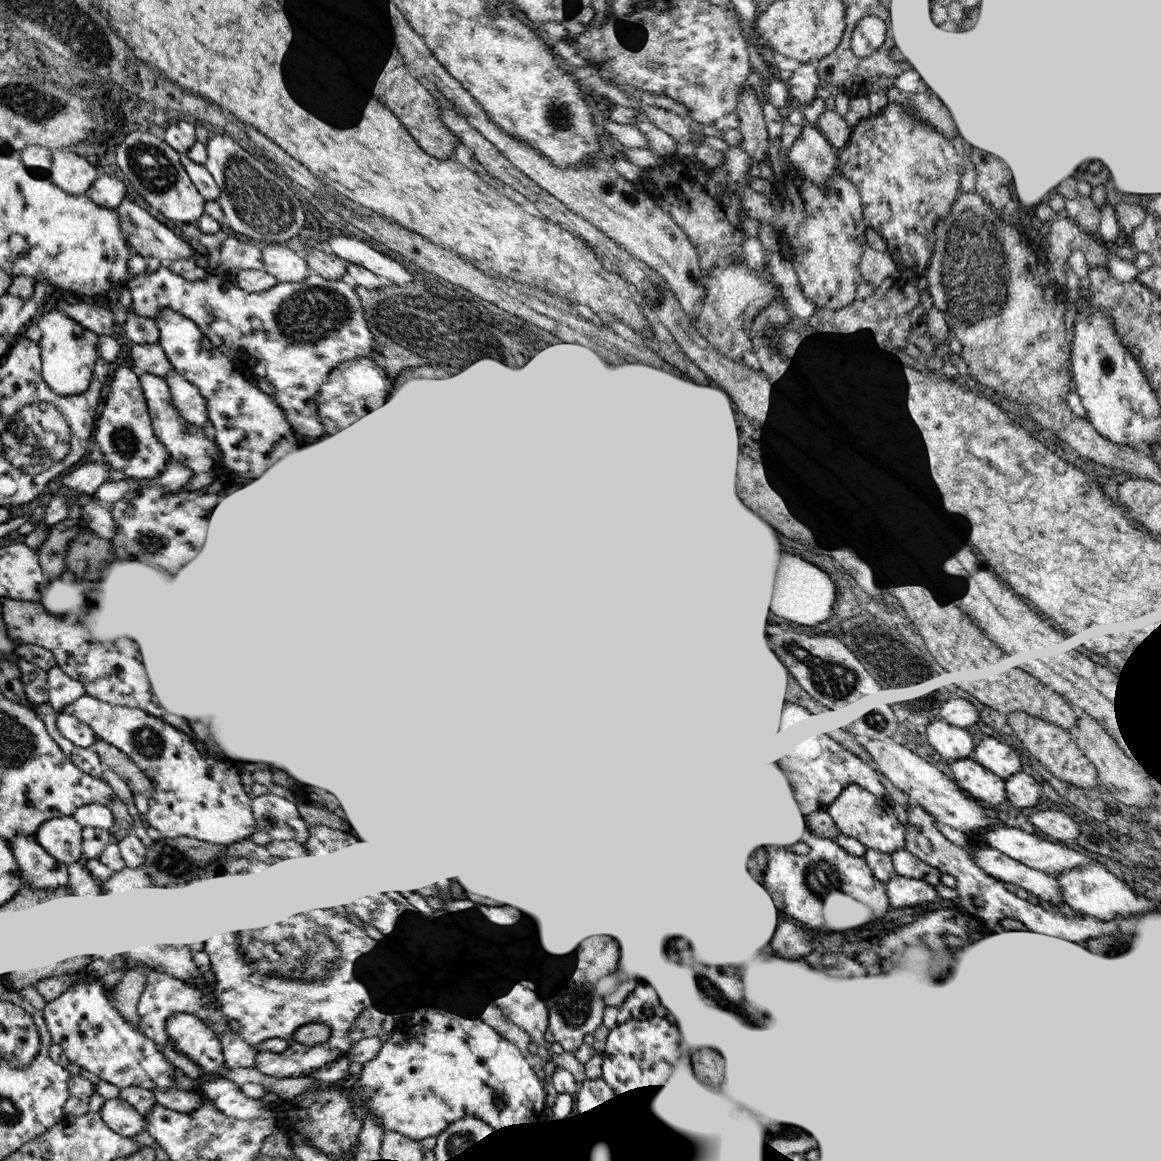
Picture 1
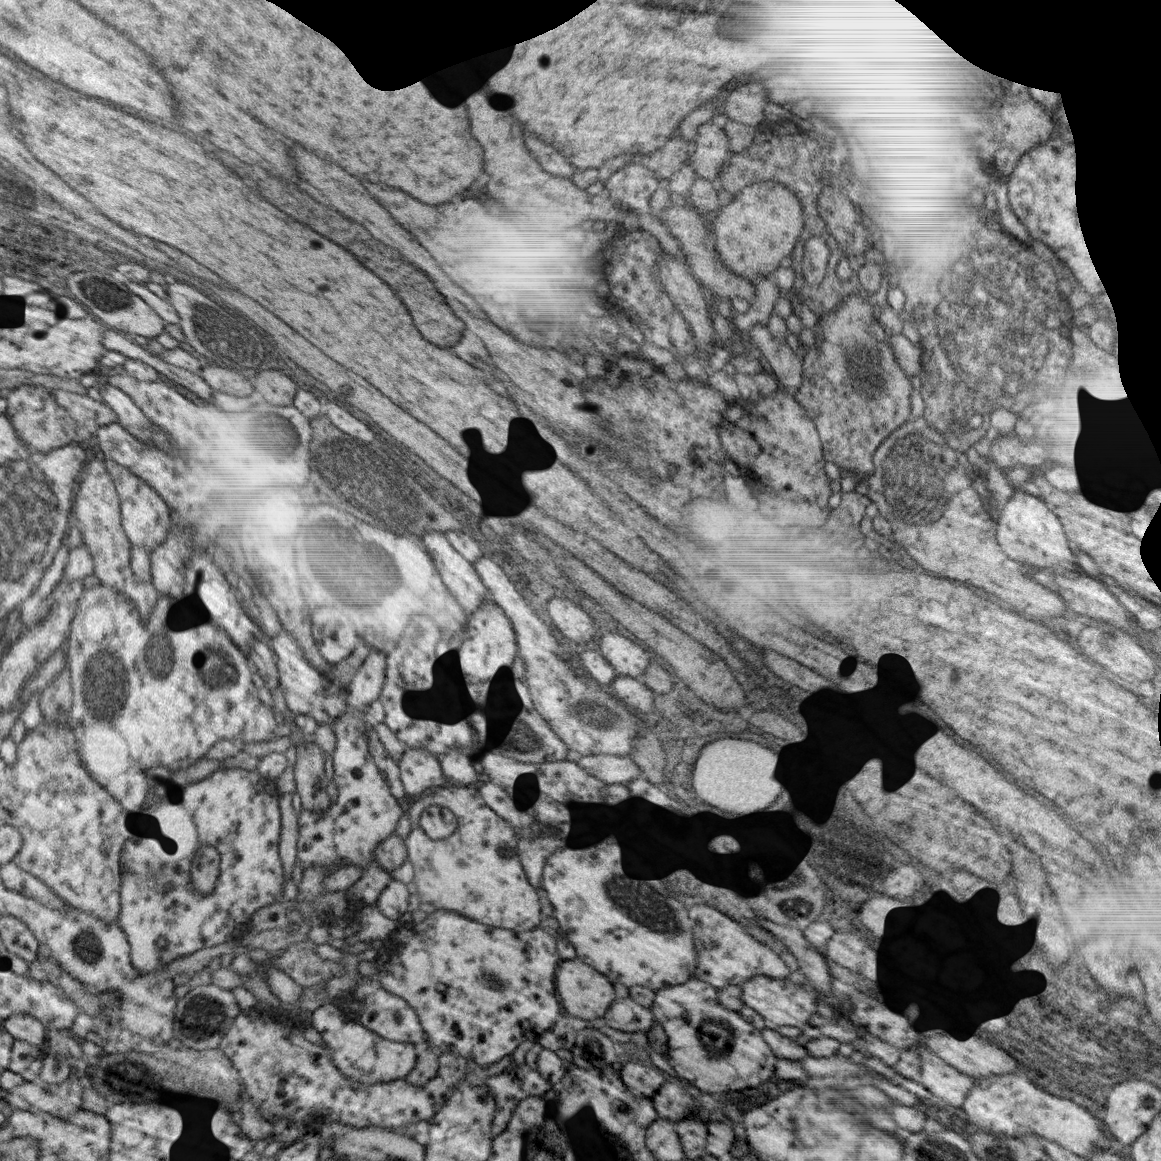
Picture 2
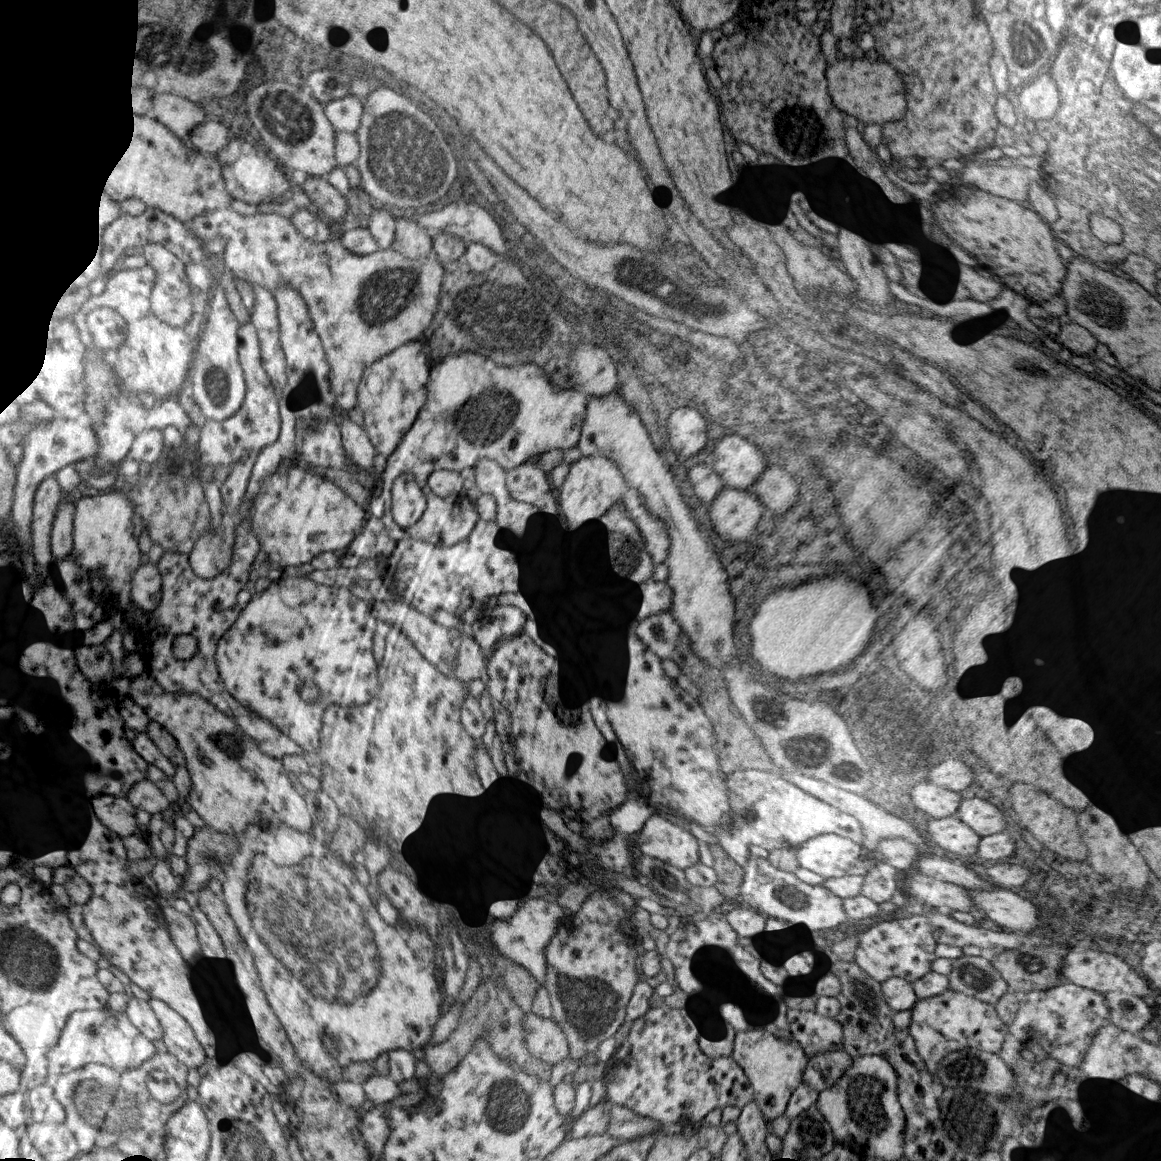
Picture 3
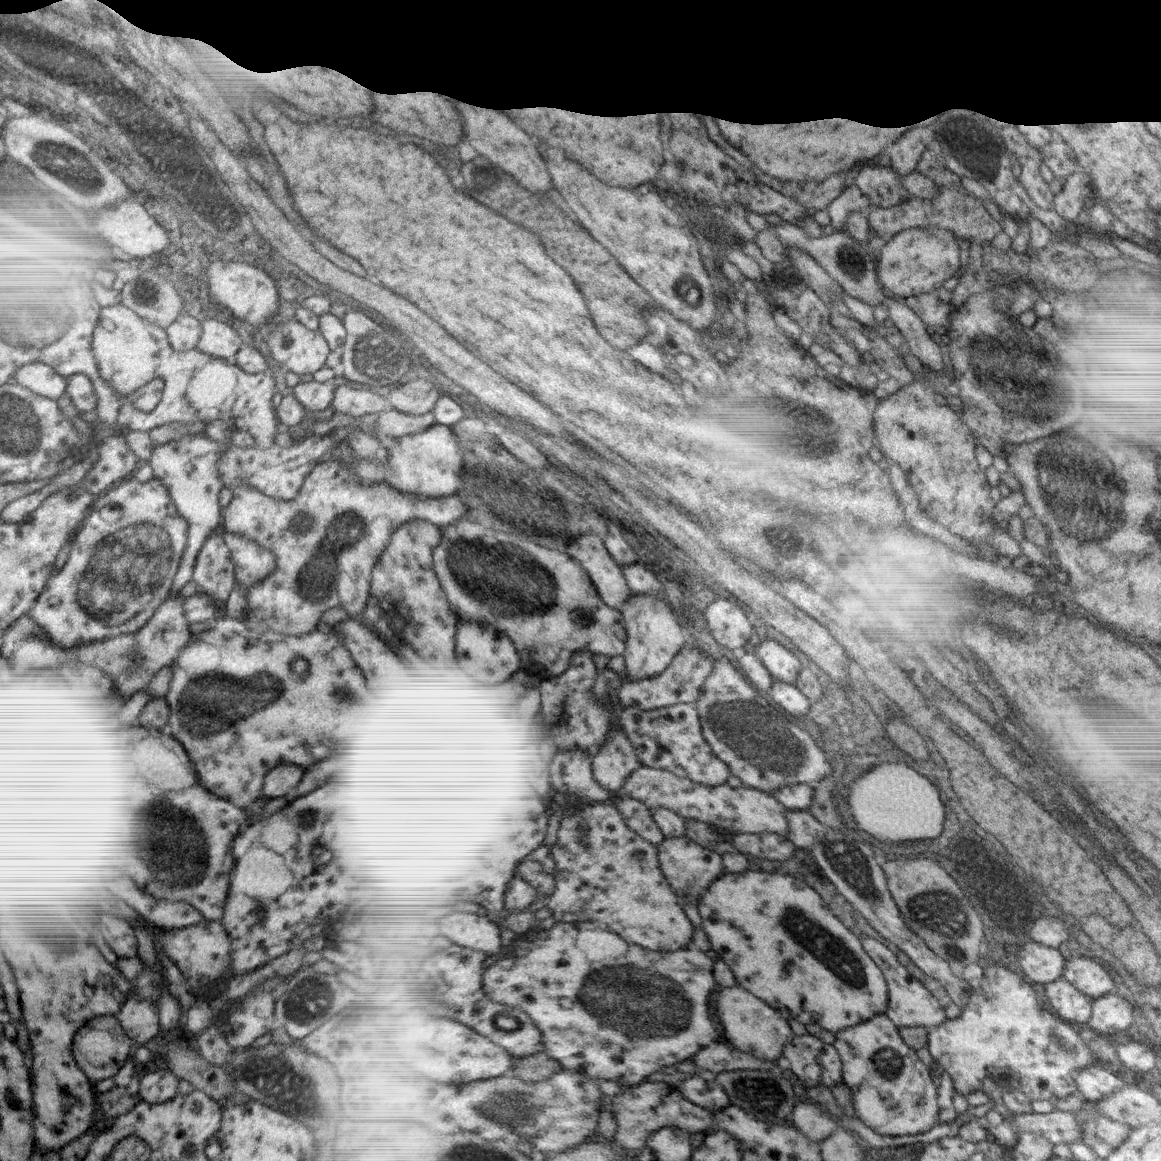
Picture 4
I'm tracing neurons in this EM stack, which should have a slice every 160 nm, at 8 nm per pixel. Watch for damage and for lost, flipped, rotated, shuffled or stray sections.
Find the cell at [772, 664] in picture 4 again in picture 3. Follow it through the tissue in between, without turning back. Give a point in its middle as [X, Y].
[731, 456]

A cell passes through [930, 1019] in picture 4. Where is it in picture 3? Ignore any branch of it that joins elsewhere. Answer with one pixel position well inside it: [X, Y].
[774, 814]

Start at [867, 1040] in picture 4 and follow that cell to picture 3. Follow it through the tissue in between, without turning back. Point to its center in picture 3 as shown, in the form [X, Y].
[779, 894]

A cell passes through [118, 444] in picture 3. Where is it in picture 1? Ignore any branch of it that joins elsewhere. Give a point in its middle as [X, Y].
[88, 477]

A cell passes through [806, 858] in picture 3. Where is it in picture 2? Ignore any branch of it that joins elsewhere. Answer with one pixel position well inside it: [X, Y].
[782, 1003]

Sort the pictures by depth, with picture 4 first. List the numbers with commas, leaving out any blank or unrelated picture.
4, 2, 1, 3

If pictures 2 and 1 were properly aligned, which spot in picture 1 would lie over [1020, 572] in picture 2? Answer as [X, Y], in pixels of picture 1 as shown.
[1090, 395]

